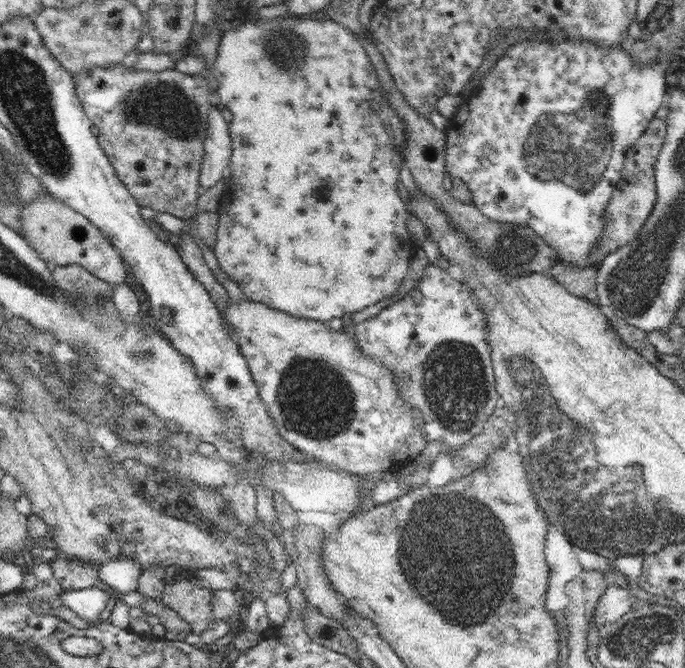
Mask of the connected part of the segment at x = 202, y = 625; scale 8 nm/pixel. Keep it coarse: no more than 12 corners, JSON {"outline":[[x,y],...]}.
{"outline":[[186,578],[166,584],[162,602],[204,634],[214,620],[214,592]]}

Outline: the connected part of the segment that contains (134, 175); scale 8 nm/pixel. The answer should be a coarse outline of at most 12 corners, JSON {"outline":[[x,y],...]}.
{"outline":[[80,72],[138,206],[198,214],[206,76]]}

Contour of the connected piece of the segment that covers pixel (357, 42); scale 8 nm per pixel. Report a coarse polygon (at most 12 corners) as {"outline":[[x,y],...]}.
{"outline":[[322,16],[224,30],[218,266],[322,324],[414,246],[406,120]]}

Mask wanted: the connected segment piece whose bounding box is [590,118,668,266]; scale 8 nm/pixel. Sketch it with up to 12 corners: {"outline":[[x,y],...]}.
{"outline":[[654,118],[624,162],[592,266],[636,240],[656,202],[668,122]]}

